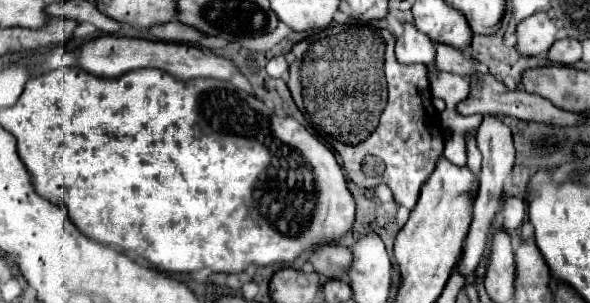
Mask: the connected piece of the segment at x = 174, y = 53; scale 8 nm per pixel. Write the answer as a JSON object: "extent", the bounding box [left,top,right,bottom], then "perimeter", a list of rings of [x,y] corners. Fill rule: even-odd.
{"extent":[78,36,238,80],"perimeter":[[[98,36],[96,40],[90,40],[82,46],[78,66],[84,68],[90,74],[104,76],[104,78],[116,78],[122,76],[134,68],[158,68],[166,70],[168,74],[174,74],[178,80],[194,80],[194,78],[216,78],[216,80],[230,80],[238,68],[232,60],[216,56],[212,52],[198,50],[194,44],[180,44],[180,42],[158,42],[158,40],[146,40],[146,38],[118,38],[118,36]]]}

